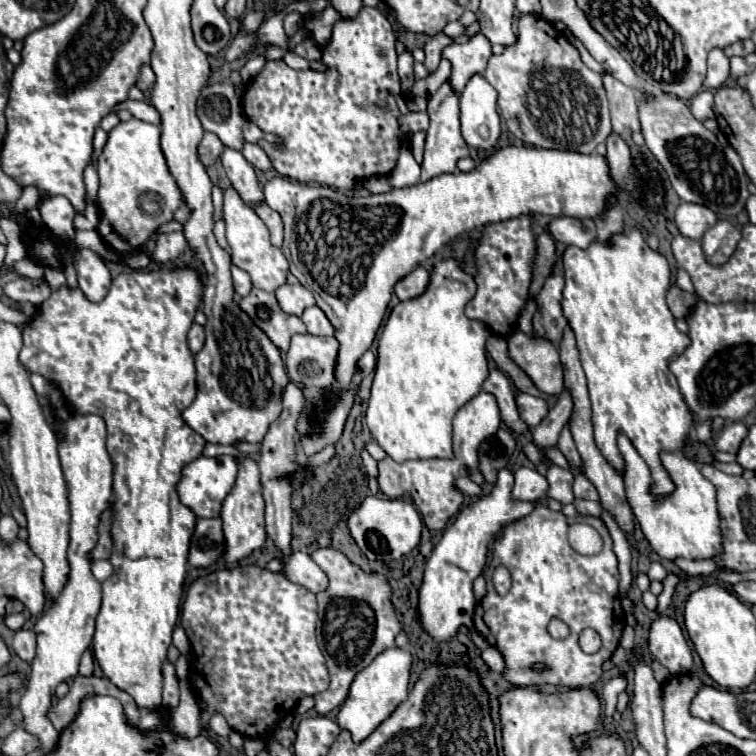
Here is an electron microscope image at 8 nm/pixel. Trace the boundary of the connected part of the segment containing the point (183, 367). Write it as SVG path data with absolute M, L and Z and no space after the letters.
M159 269L159 271L133 271L133 273L121 273L113 279L109 293L105 295L103 301L99 303L91 303L85 299L85 295L79 289L67 289L61 287L57 291L51 293L51 297L47 301L43 301L31 321L29 327L23 329L23 349L19 353L19 361L31 371L31 373L39 373L43 377L47 377L49 381L53 381L65 395L65 399L75 407L77 413L87 415L87 413L95 413L101 415L107 423L107 441L109 441L109 455L113 461L113 495L115 495L115 503L113 503L113 553L111 553L111 563L115 567L113 577L109 577L107 581L103 581L103 601L101 601L101 611L97 615L97 625L95 625L95 637L93 637L93 655L99 663L99 667L103 669L103 675L121 691L129 693L135 703L137 709L159 709L161 707L161 691L163 691L163 663L167 661L167 649L171 645L171 633L173 627L177 623L179 617L179 601L181 601L181 593L183 593L183 581L187 577L187 553L189 553L189 541L195 529L195 513L181 503L179 499L179 479L183 475L183 467L191 461L195 461L203 447L205 447L205 439L193 431L181 417L181 411L187 407L185 401L193 401L195 399L195 365L193 365L193 355L187 347L187 331L193 323L195 311L201 303L201 295L203 295L203 283L199 281L197 271L191 269Z

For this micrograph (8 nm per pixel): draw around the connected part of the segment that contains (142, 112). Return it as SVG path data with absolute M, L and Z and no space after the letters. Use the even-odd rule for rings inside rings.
M127 99L127 101L119 103L119 105L115 105L113 113L119 113L121 109L131 111L131 113L133 113L133 117L137 117L137 119L143 119L143 121L149 121L149 123L153 123L153 125L159 125L159 113L157 113L157 111L155 111L155 107L153 107L153 105L149 105L149 103Z

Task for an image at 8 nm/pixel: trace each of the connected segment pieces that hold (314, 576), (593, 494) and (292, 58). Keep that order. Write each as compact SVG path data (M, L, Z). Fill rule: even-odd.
M295 551L285 563L285 577L311 593L321 593L327 589L327 575L315 565L315 561L301 551Z
M581 473L575 475L575 483L573 483L573 493L577 499L591 499L591 501L599 501L599 493L595 489L595 485Z
M292 51L287 52L285 54L283 60L291 68L297 69L297 70L303 70L303 71L305 71L305 69L315 69L317 71L325 70L325 65L323 65L323 63L317 62L317 61L308 61L308 60L296 55Z

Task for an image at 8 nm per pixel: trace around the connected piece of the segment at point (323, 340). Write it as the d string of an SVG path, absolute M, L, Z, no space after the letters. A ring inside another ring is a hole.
M295 335L285 355L289 379L303 387L325 389L333 383L333 367L339 343L335 337Z

